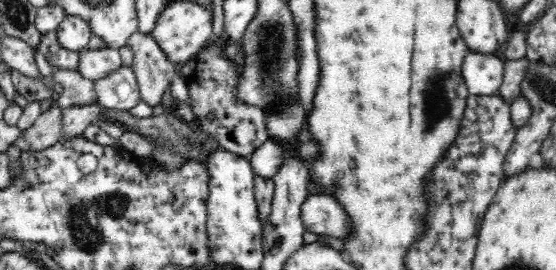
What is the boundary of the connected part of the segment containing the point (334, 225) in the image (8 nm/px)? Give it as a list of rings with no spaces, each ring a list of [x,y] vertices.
[[[308,195],[301,205],[302,221],[307,232],[344,239],[350,235],[350,218],[331,195]]]

